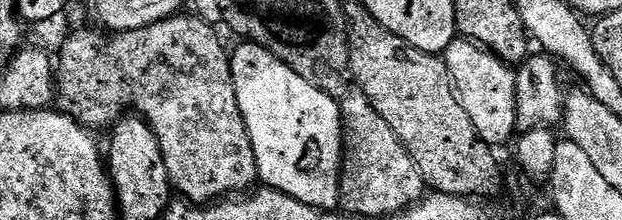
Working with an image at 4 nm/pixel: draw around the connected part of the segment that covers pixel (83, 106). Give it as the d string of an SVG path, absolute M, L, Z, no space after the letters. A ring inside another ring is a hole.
M172 16L160 22L149 24L145 28L115 32L110 36L106 33L103 33L104 35L94 34L91 30L83 30L80 34L73 35L60 48L59 58L57 54L57 106L62 113L67 114L82 126L86 126L92 132L99 132L102 126L107 126L106 128L114 127L115 123L128 112L134 112L136 115L146 118L147 123L153 128L153 132L161 144L161 156L165 156L165 168L169 168L172 191L192 204L211 204L216 200L223 200L228 196L239 196L250 191L259 182L259 169L253 152L253 144L249 140L249 132L245 128L243 113L237 104L237 92L231 75L231 60L228 47L223 47L222 40L215 35L217 30L214 25L203 21L198 16L183 17Z

